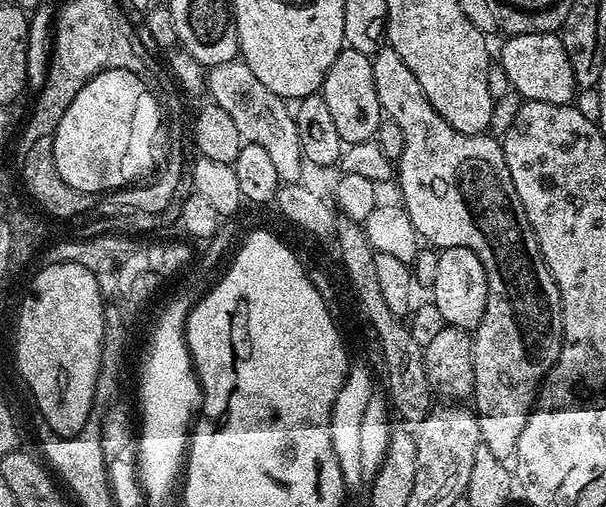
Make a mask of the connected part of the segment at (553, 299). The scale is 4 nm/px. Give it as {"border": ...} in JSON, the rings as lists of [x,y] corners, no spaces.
{"border":[[[381,46],[371,55],[371,59],[374,88],[378,88],[381,111],[387,118],[394,120],[398,128],[402,128],[404,147],[398,163],[399,201],[410,216],[417,235],[432,248],[470,248],[470,252],[482,260],[482,268],[486,268],[486,312],[482,312],[482,320],[472,334],[472,398],[476,416],[480,420],[482,445],[490,448],[496,458],[511,459],[518,448],[518,436],[522,436],[522,428],[526,428],[526,420],[532,415],[543,380],[558,360],[564,343],[560,293],[554,284],[554,276],[550,276],[550,268],[546,268],[538,240],[530,228],[530,220],[526,220],[522,200],[518,200],[518,192],[514,192],[514,180],[510,180],[510,168],[506,168],[501,139],[488,132],[467,134],[458,132],[458,128],[450,128],[450,124],[438,116],[430,100],[426,100],[422,84],[414,80],[414,72],[406,68],[406,60],[402,60],[402,56],[398,56],[392,46]]]}

